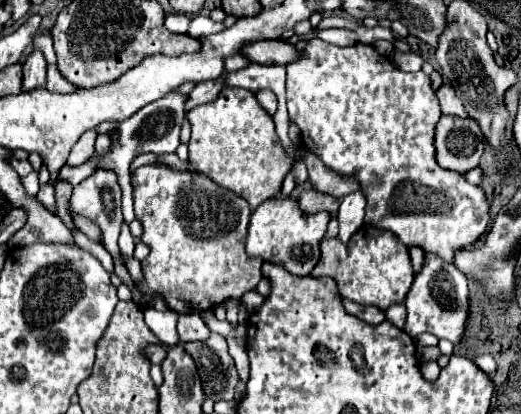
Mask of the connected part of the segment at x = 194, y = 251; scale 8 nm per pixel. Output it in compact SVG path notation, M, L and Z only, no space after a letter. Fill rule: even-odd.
M146 164L132 172L134 188L134 210L136 218L142 224L140 242L150 248L148 258L142 262L142 278L134 280L134 286L140 290L142 306L154 306L154 296L162 294L170 310L184 312L204 312L214 308L230 298L242 298L242 294L256 288L262 278L262 258L250 258L244 250L248 236L250 206L248 202L212 182L206 174L198 170L176 170L164 164Z

